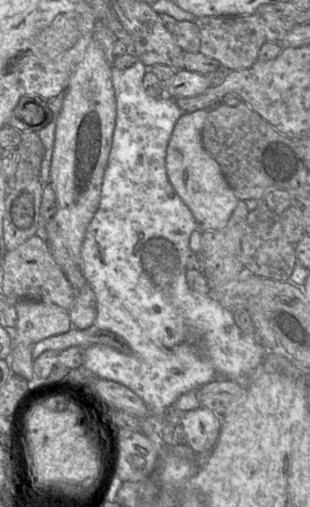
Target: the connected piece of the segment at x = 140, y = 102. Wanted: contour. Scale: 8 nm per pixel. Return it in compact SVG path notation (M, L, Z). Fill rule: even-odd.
M99 22L94 30L94 39L98 42L99 46L103 50L107 62L111 65L112 84L116 99L116 122L113 133L112 148L102 183L101 197L98 207L87 226L80 256L80 269L96 298L97 317L93 326L86 330L72 328L64 334L48 337L35 343L32 348L32 355L33 358L36 359L43 352L48 350L63 351L74 346L84 347L83 367L96 377L120 383L138 395L147 405L150 415L163 421L162 437L167 446L173 447L178 444L174 440L174 427L167 425L164 421L165 413L174 406L178 397L187 392L196 391L199 387L216 379L230 379L233 381L247 380L259 367L267 351L263 348L263 345L256 343L251 336L243 333L239 329L235 323L232 312L223 307L212 294L201 295L191 290L187 284L186 271L188 269L188 257L192 253L190 247L190 236L194 231L201 229L198 228L197 222L188 206L178 196L171 185L168 179L165 163L166 150L171 133L175 123L185 112L176 104L175 99L170 98L169 96L164 95L163 97L155 98L147 94L143 87L143 78L149 69L144 63L137 61L133 66L124 70L113 67L113 59L115 57L113 47L114 42L117 39L108 28ZM101 330L109 330L124 339L125 343L130 348L131 353L121 353L105 345L93 344L93 333L99 333Z

